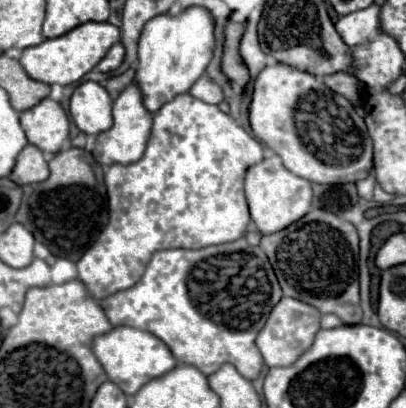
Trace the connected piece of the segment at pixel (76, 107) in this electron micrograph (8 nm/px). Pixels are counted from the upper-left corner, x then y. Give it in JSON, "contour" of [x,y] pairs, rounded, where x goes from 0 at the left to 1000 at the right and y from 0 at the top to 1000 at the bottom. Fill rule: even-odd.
{"contour":[[[204,199],[175,233],[175,287],[185,306],[214,331],[244,331],[278,306],[273,238],[254,208]]]}

